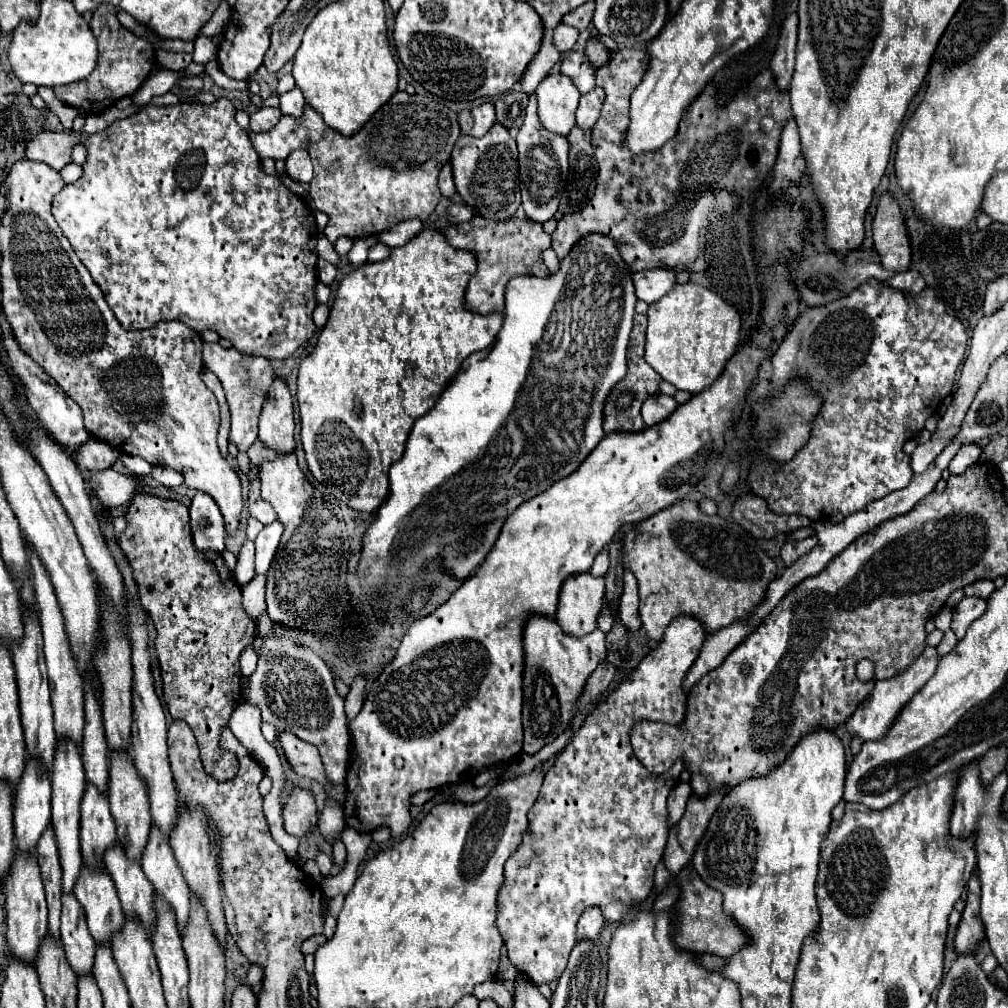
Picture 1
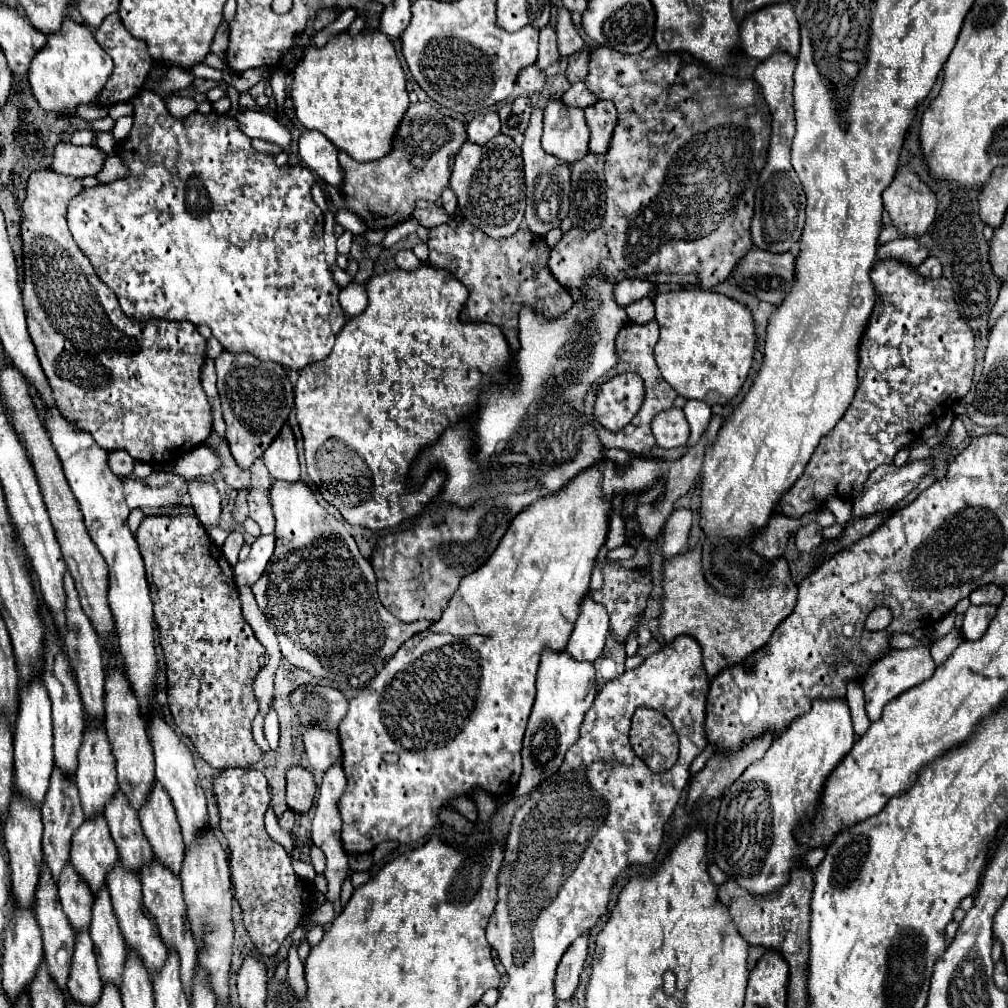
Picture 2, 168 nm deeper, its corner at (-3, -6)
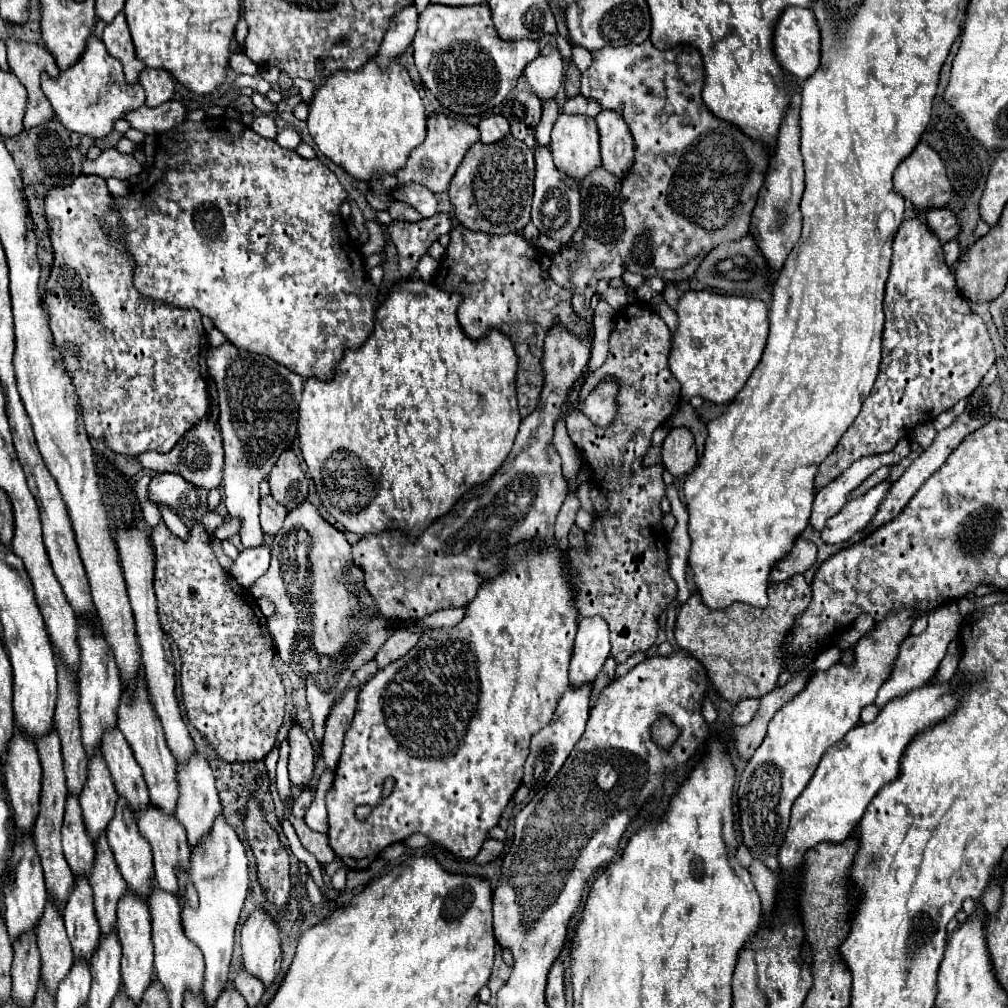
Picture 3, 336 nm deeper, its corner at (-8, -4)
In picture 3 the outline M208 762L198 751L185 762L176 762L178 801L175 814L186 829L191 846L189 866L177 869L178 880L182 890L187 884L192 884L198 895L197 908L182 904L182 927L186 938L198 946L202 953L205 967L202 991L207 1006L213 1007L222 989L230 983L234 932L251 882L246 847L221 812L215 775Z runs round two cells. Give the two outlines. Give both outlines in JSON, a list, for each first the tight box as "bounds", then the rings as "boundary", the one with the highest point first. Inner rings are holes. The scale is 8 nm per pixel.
[{"bounds":[175,751,222,846],"boundary":[[[195,751],[185,762],[176,762],[178,801],[175,814],[187,831],[190,846],[196,846],[202,835],[211,830],[214,820],[222,810],[216,790],[215,775],[208,762],[207,758],[198,751]]]},{"bounds":[177,812,251,1007],"boundary":[[[220,812],[211,830],[202,835],[196,846],[191,846],[188,868],[177,869],[181,889],[184,890],[187,884],[192,884],[198,895],[197,908],[182,904],[182,927],[186,938],[198,946],[202,953],[205,967],[202,991],[207,1006],[211,1007],[218,1000],[225,985],[230,983],[234,932],[251,883],[249,860],[242,842],[226,816]]]}]

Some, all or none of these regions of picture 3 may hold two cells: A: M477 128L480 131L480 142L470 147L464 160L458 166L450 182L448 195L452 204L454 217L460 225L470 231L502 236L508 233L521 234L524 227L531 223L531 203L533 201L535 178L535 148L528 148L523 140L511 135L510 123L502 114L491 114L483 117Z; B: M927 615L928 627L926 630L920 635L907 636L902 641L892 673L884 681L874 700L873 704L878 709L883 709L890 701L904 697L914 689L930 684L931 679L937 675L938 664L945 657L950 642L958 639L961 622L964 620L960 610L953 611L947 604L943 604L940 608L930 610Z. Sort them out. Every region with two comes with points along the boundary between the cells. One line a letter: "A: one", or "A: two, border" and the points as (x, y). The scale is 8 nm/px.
A: two, border (510, 135), (508, 134), (493, 143), (480, 142)
B: one

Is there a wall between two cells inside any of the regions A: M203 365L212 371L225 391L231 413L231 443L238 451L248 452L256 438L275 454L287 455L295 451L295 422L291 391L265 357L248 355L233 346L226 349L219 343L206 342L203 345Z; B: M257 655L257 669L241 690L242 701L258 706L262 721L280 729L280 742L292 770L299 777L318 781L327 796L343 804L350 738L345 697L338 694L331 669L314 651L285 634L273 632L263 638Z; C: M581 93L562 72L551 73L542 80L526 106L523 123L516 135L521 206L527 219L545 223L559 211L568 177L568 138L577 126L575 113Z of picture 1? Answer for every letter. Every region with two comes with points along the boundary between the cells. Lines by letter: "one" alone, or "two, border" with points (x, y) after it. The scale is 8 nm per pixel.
A: two, border (277, 378), (268, 389), (258, 417), (258, 437)
B: two, border (281, 732), (288, 730), (311, 742), (319, 752), (327, 780), (332, 785), (344, 786)
C: two, border (534, 95), (539, 122), (549, 132), (566, 137)

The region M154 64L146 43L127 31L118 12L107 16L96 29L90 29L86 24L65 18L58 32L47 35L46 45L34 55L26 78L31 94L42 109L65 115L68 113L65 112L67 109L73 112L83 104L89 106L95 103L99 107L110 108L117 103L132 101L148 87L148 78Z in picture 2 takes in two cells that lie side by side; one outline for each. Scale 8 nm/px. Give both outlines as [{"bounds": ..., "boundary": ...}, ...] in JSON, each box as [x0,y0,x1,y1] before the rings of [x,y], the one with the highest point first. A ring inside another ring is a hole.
[{"bounds":[93,13,154,108],"boundary":[[[118,13],[107,16],[98,28],[93,29],[95,40],[107,54],[112,56],[114,69],[108,77],[104,88],[101,89],[95,104],[99,107],[110,108],[117,103],[132,101],[144,88],[148,87],[149,75],[154,68],[154,60],[149,54],[148,47],[142,39],[136,39],[121,21]]]},{"bounds":[26,18,113,115],"boundary":[[[65,18],[58,32],[47,35],[46,45],[34,55],[26,78],[42,109],[65,115],[67,109],[73,112],[79,105],[93,105],[113,69],[112,56],[97,43],[93,29]]]}]

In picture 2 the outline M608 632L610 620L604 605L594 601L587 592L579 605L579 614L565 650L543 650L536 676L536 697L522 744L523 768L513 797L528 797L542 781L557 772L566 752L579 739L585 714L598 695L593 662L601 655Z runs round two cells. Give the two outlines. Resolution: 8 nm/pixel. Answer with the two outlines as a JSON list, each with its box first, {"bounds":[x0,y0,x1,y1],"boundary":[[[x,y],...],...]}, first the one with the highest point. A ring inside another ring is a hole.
[{"bounds":[565,592,610,662],"boundary":[[[587,592],[579,605],[579,614],[565,650],[576,661],[594,662],[603,651],[608,632],[610,620],[604,605],[594,601]]]},{"bounds":[513,650,598,797],"boundary":[[[543,650],[536,676],[536,697],[524,733],[523,768],[513,797],[528,797],[542,781],[561,767],[566,752],[579,739],[585,714],[598,695],[596,670],[591,661],[576,661],[566,650]]]}]

